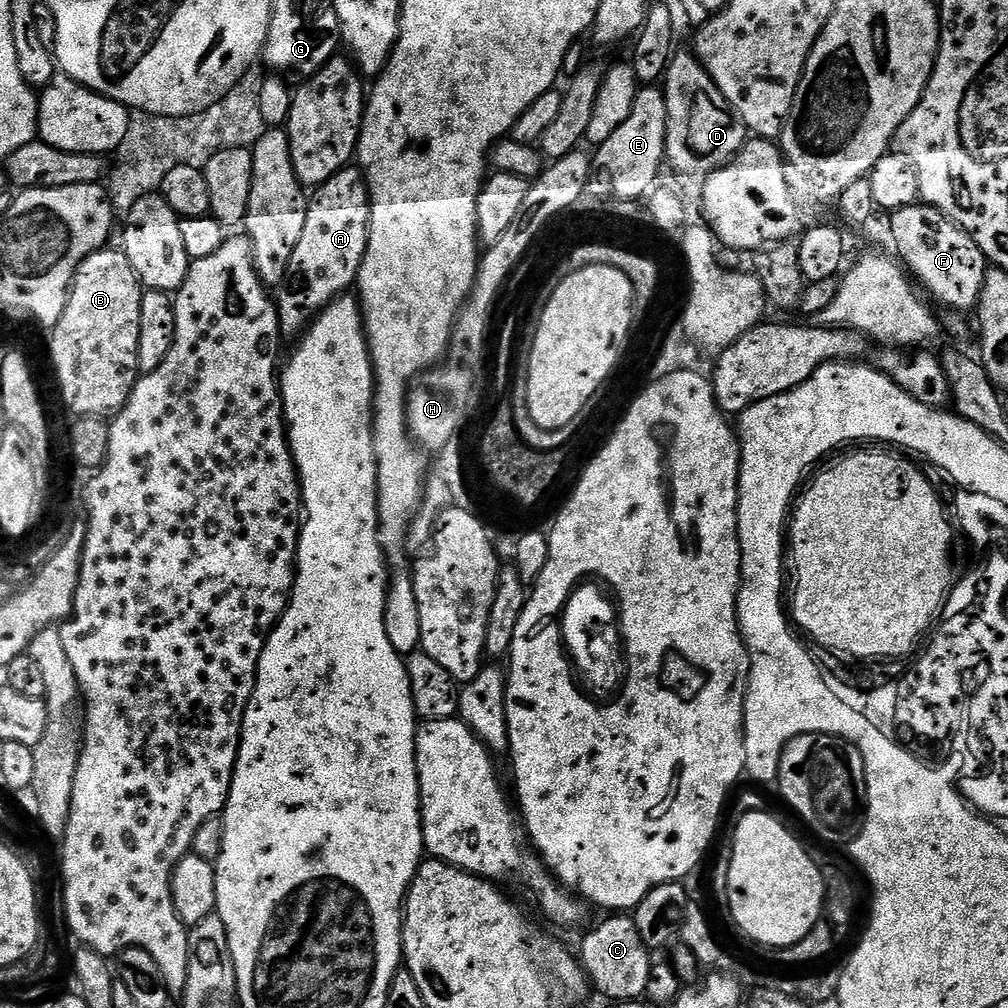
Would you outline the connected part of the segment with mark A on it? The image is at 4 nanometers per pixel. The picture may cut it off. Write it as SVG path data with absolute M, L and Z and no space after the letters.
M356 166L343 168L311 193L306 227L298 246L294 246L284 282L274 296L280 331L285 337L296 338L307 332L308 325L329 308L337 296L355 285L368 245L371 209L364 174Z

